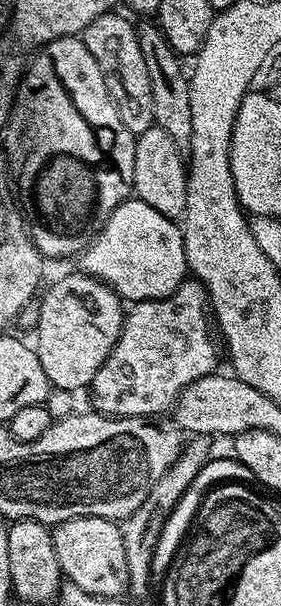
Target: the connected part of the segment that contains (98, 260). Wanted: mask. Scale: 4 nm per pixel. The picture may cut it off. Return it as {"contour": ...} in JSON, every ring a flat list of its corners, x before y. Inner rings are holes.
{"contour":[[128,198,113,210,103,231,91,241,77,263,83,267,82,275,102,280,127,302,172,296,189,276,182,227,138,198]]}

